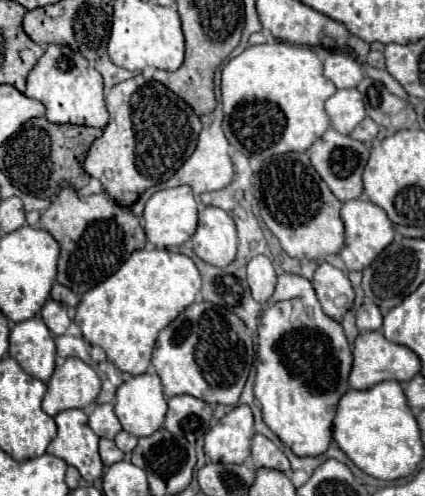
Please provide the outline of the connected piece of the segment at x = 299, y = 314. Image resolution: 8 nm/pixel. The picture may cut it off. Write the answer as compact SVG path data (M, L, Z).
M320 263L312 277L312 283L302 275L294 275L294 273L280 275L276 291L270 297L270 301L266 303L264 313L260 317L254 397L262 405L264 423L298 457L320 455L328 449L328 445L332 441L330 427L332 427L332 419L336 413L334 407L338 405L340 397L348 391L346 381L348 381L348 373L350 373L350 365L352 365L352 347L346 341L344 329L338 321L352 307L352 303L354 303L354 289L350 285L348 273L344 273L342 269L338 269L330 263Z

